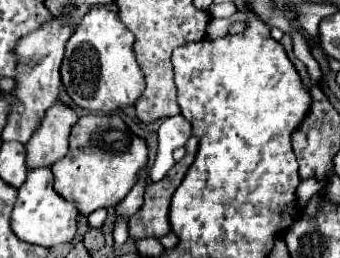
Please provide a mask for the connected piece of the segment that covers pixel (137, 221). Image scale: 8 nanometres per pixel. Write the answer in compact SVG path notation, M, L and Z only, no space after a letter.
M189 137L185 143L185 157L173 165L173 169L157 183L151 183L145 189L145 203L129 219L129 237L133 241L145 239L145 237L155 237L161 239L163 235L171 233L171 223L169 223L169 205L175 189L183 181L187 169L191 167L193 159L197 153L197 139Z

